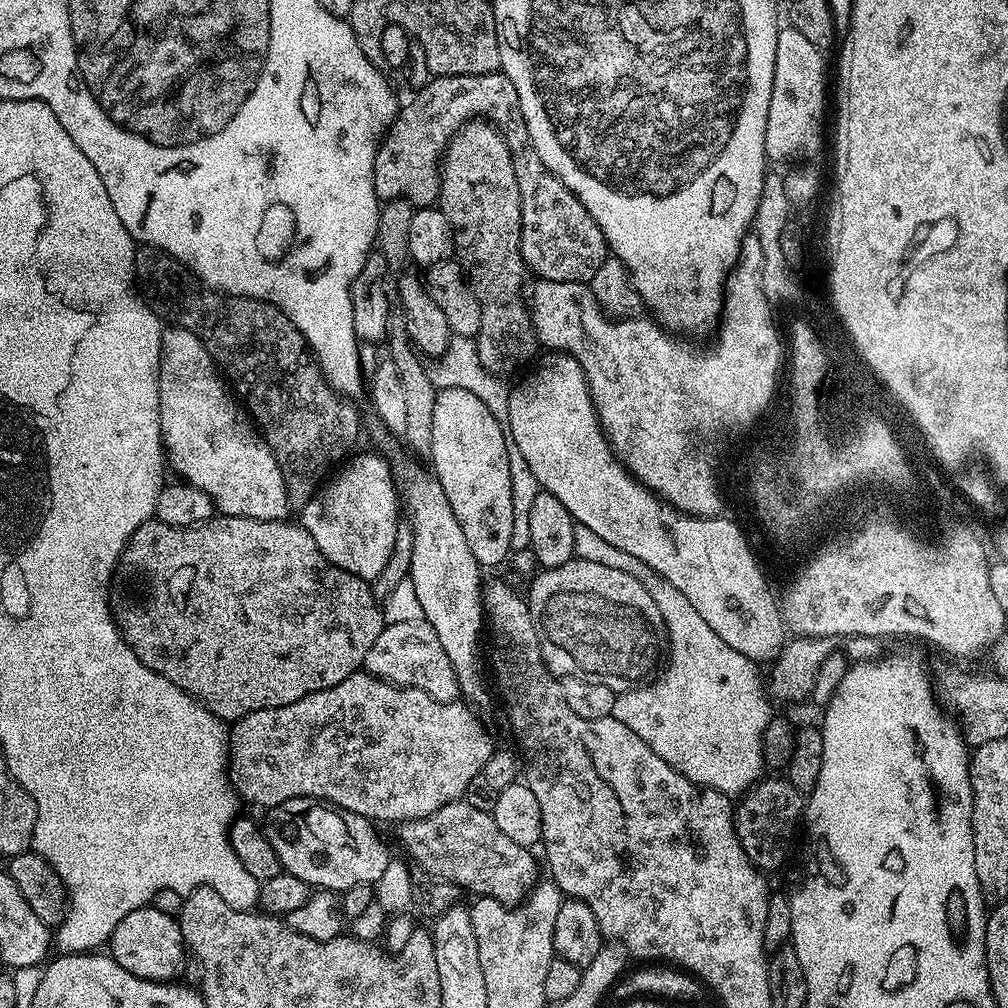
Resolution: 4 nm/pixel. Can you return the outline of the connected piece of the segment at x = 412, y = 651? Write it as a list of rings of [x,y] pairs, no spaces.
[[[425,619],[388,624],[382,634],[374,638],[374,646],[370,646],[364,659],[363,671],[380,680],[387,680],[398,688],[422,690],[438,702],[450,704],[461,695],[456,668],[450,662],[446,650],[442,648],[438,634]]]

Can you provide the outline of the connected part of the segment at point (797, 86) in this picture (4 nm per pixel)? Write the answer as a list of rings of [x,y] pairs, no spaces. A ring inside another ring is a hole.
[[[781,27],[774,54],[774,82],[766,122],[765,157],[773,165],[787,160],[808,162],[824,144],[824,107],[828,104],[828,72],[824,69],[825,53],[818,51],[798,30]]]

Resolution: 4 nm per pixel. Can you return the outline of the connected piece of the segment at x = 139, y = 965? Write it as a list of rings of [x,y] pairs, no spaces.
[[[154,906],[139,908],[122,922],[114,930],[110,941],[110,955],[130,974],[134,974],[143,980],[159,980],[161,982],[172,982],[177,979],[180,967],[184,964],[186,957],[186,945],[182,938],[180,921],[170,914],[162,914]]]

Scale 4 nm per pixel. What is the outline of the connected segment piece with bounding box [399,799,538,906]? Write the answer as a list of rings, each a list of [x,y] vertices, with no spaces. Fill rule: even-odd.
[[[463,799],[442,806],[429,816],[406,820],[399,825],[404,848],[429,872],[429,877],[445,885],[469,888],[477,897],[489,896],[500,904],[515,906],[536,887],[536,860],[527,848],[518,846],[494,822],[491,812],[476,810]]]

